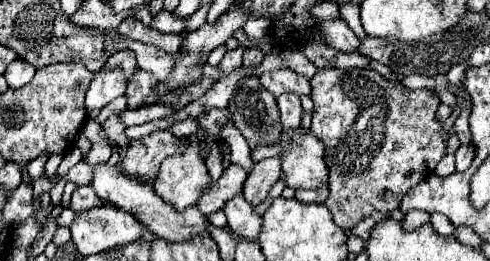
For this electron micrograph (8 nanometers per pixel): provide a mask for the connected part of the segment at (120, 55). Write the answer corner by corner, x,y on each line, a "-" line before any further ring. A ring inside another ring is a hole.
130,50
116,52
106,60
102,70
114,70
114,66
118,66
118,70
122,70
126,74
126,78
130,80
134,76
134,70
136,70
136,56

